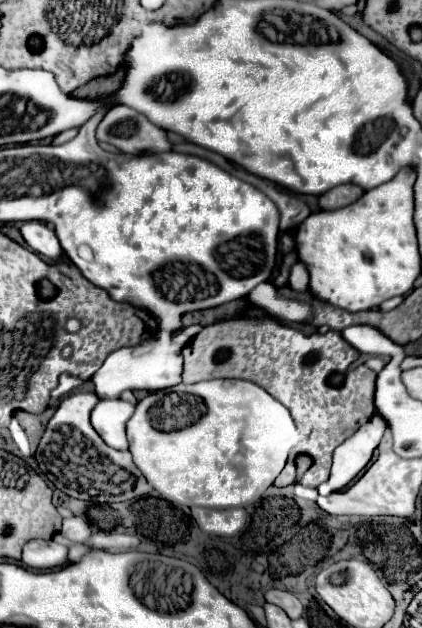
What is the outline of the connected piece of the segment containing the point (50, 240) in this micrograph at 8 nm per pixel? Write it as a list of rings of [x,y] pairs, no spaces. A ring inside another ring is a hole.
[[[27,221],[27,223],[23,223],[21,233],[23,233],[25,241],[29,243],[29,247],[35,253],[39,253],[43,257],[49,257],[53,261],[63,259],[63,249],[61,249],[59,239],[57,239],[55,231],[49,229],[45,223],[41,223],[41,221]]]

